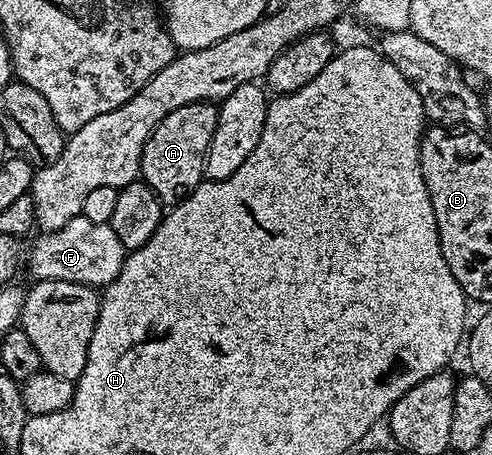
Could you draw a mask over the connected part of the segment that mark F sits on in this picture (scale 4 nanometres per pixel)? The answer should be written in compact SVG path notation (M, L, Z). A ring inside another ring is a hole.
M79 214L57 231L38 236L29 247L29 271L34 280L75 281L94 289L104 289L119 277L119 269L123 269L127 252L109 223L87 221L87 217Z

